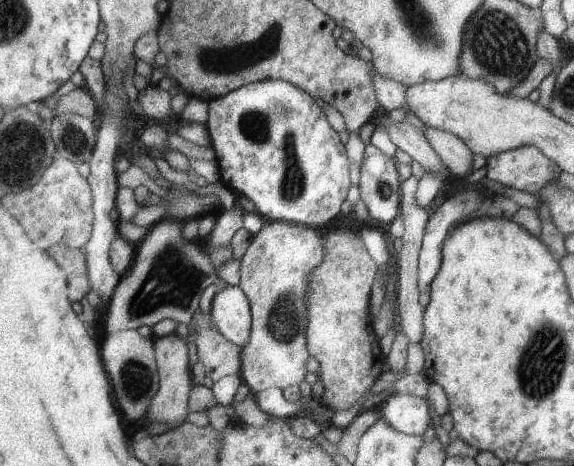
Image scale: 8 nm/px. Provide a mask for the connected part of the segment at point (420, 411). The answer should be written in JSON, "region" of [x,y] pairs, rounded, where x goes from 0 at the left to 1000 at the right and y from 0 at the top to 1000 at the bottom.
{"region":[[[683,845],[672,863],[666,863],[655,884],[659,901],[676,906],[686,923],[711,933],[735,936],[751,912],[753,893],[740,854],[699,845]]]}

